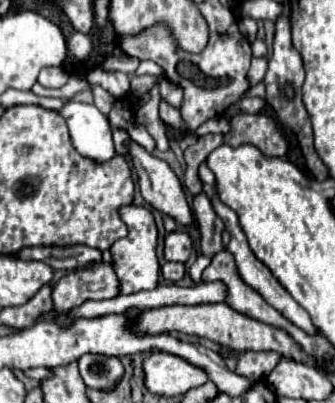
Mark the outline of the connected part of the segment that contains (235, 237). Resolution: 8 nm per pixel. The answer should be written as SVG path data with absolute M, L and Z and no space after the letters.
M217 194L211 198L211 204L213 204L213 210L217 212L217 216L225 222L225 230L231 234L231 242L229 242L227 250L229 250L229 252L233 254L233 258L235 258L237 274L241 276L241 280L243 280L247 286L251 286L255 292L259 292L259 294L261 294L273 308L277 308L285 318L289 318L293 324L297 324L299 328L303 328L307 334L317 334L319 330L315 330L315 326L313 326L313 322L311 322L311 318L309 318L309 314L287 294L287 290L283 290L283 286L279 286L277 278L269 272L269 268L267 268L263 262L259 262L259 260L255 258L255 254L251 252L251 248L249 248L249 244L247 244L247 238L245 238L245 234L243 234L243 230L241 230L241 226L239 226L237 214L235 214L229 206L225 206L225 204L219 200Z

